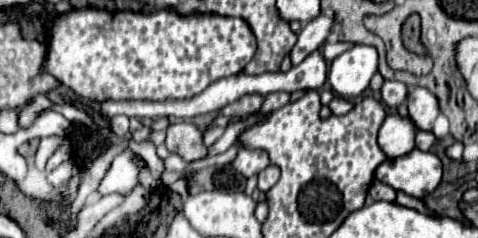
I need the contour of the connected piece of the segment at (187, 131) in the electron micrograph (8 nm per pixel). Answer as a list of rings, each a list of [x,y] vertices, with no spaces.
[[[173,123],[167,127],[165,147],[171,153],[181,155],[187,163],[207,157],[207,147],[199,137],[199,129],[193,123]]]

